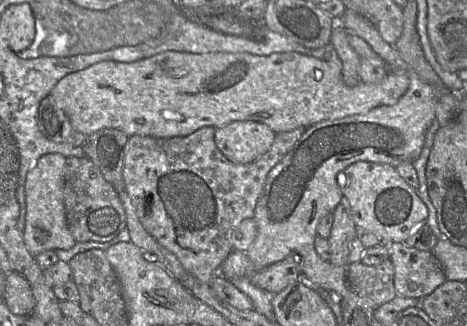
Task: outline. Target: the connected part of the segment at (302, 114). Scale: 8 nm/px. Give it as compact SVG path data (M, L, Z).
M165 51L131 63L114 61L102 61L95 63L83 70L73 72L63 77L53 87L49 95L51 95L56 105L67 115L72 126L86 137L94 132L97 132L98 130L113 128L124 132L128 137L141 135L155 138L172 138L190 135L202 127L210 126L217 129L232 122L240 121L256 121L263 123L272 129L276 134L289 132L301 127L307 128L324 120L335 120L344 118L346 116L366 114L370 110L379 106L394 105L406 93L408 87L408 76L404 73L398 73L396 71L388 71L387 75L379 83L367 84L360 82L355 86L347 86L344 83L341 74L336 73L325 61L298 52L282 52L273 53L268 56L259 56L244 52L211 52L197 54L190 52Z

